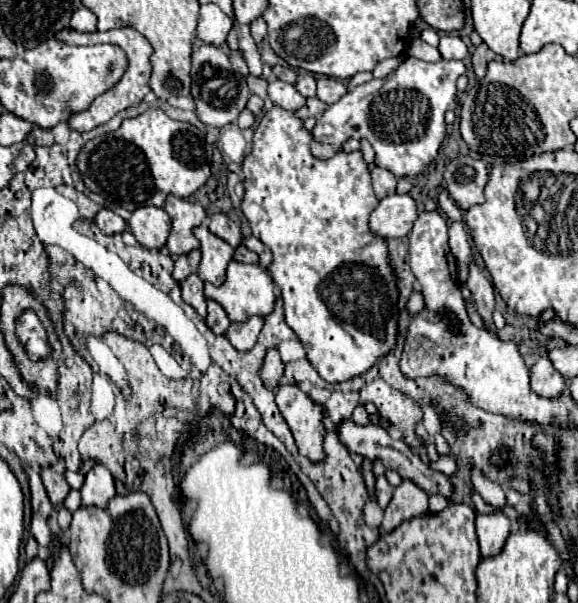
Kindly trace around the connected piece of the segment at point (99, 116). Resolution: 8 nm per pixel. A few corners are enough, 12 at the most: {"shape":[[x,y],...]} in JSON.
{"shape":[[134,27],[54,35],[68,45],[112,43],[124,49],[122,79],[72,115],[68,127],[90,131],[134,107],[150,91],[152,47]]}

